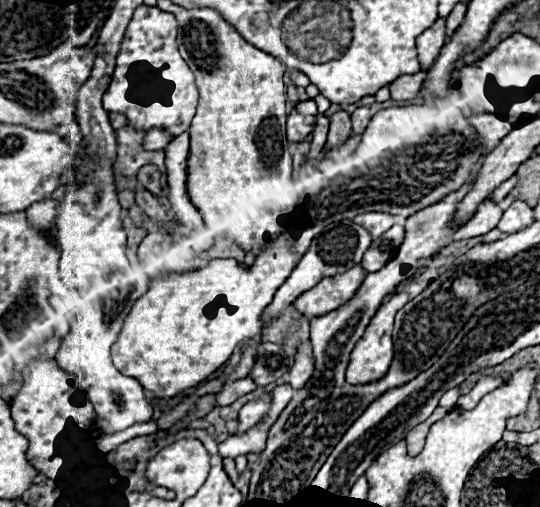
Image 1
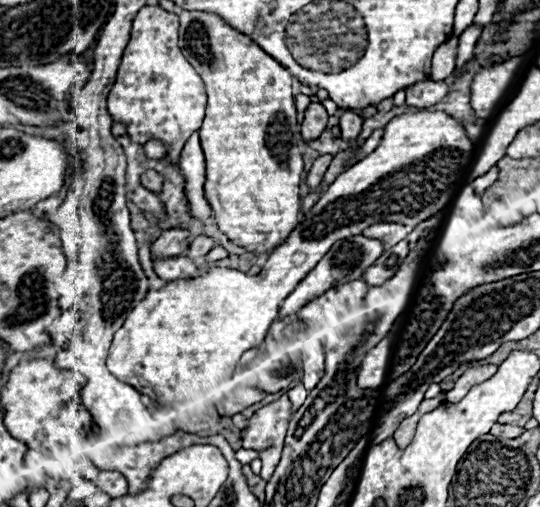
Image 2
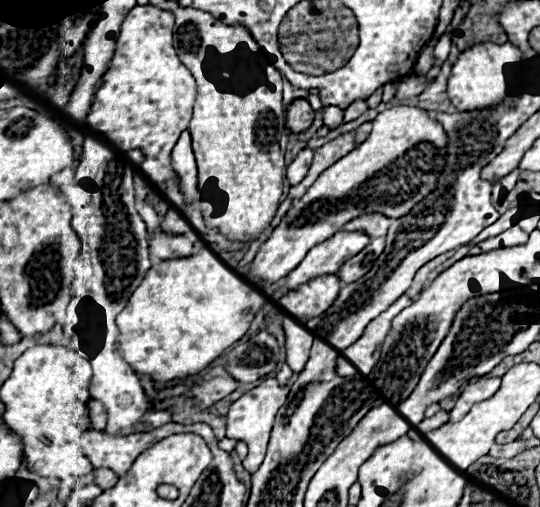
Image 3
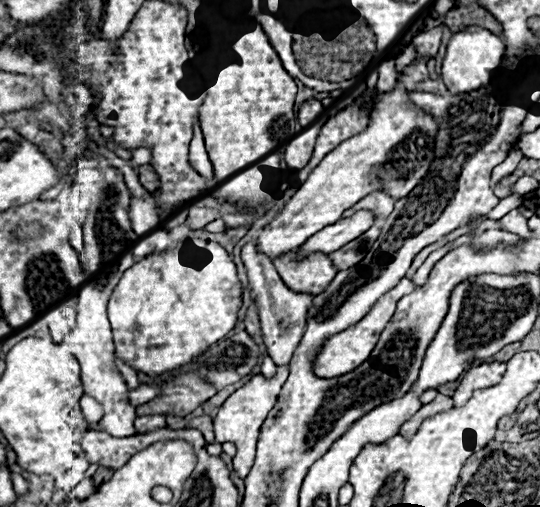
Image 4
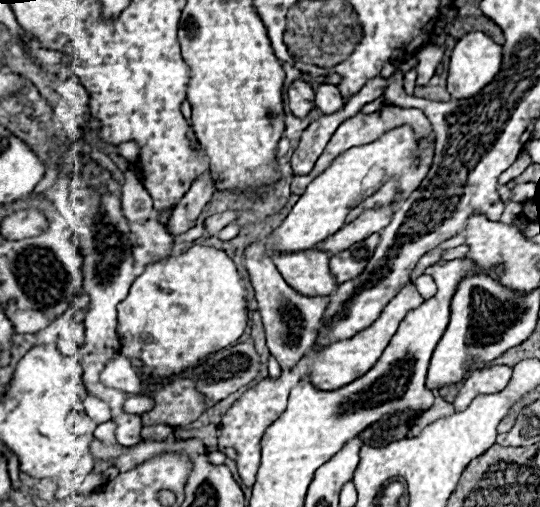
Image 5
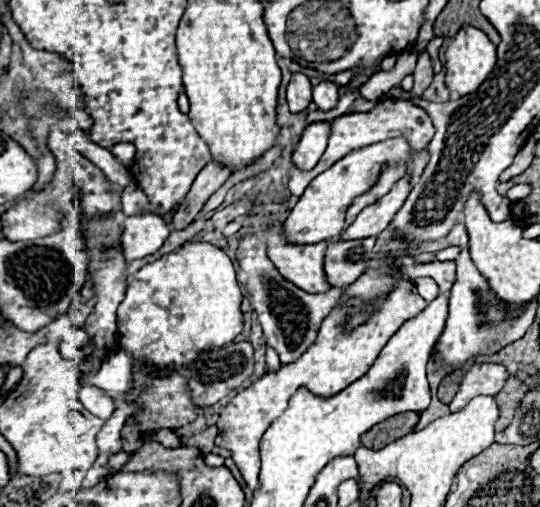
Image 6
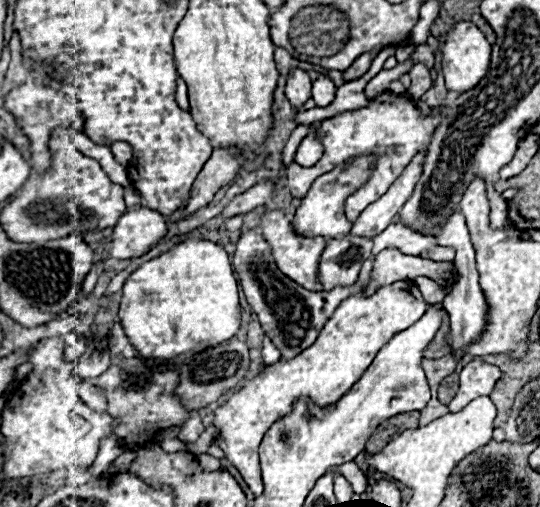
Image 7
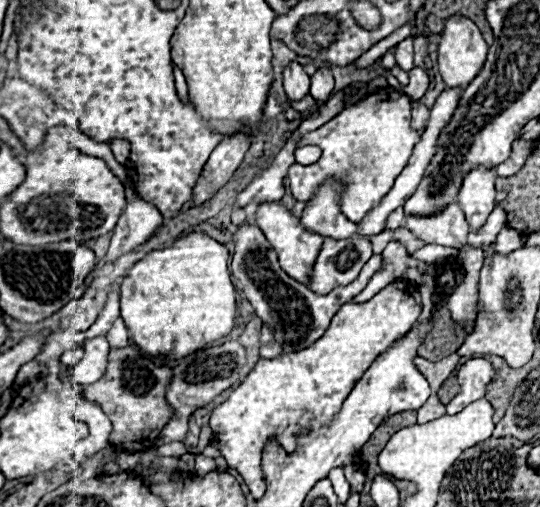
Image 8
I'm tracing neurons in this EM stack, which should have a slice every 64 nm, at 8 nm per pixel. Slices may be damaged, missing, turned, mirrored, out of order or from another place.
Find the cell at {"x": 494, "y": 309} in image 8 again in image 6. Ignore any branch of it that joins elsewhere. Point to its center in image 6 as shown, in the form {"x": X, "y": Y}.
{"x": 515, "y": 266}

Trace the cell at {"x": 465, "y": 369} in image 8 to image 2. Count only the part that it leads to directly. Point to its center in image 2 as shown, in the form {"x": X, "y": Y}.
{"x": 478, "y": 375}

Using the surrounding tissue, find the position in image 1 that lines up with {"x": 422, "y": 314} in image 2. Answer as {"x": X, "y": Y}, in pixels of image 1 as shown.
{"x": 437, "y": 323}

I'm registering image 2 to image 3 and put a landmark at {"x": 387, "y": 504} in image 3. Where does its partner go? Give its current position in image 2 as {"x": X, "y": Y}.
{"x": 377, "y": 503}

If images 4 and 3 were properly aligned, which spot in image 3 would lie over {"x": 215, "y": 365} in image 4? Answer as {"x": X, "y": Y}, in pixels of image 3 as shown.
{"x": 229, "y": 365}

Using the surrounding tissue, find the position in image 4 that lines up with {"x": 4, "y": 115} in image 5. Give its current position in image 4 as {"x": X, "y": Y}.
{"x": 8, "y": 119}

